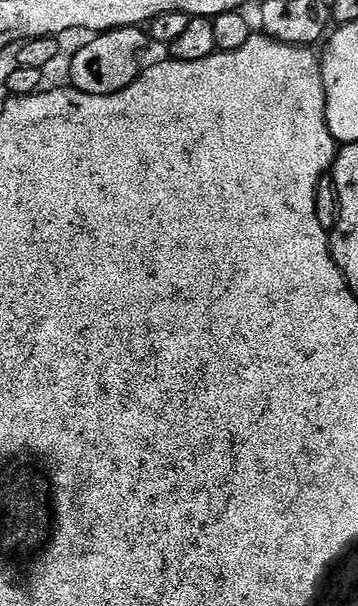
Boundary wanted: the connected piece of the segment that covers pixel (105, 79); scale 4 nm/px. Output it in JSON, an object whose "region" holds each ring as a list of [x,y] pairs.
{"region":[[[126,26],[116,30],[105,30],[94,35],[92,42],[87,42],[71,58],[71,82],[74,89],[92,94],[93,96],[109,96],[129,88],[140,76],[141,65],[139,61],[143,58],[143,49],[149,46],[149,38],[138,26]]]}

